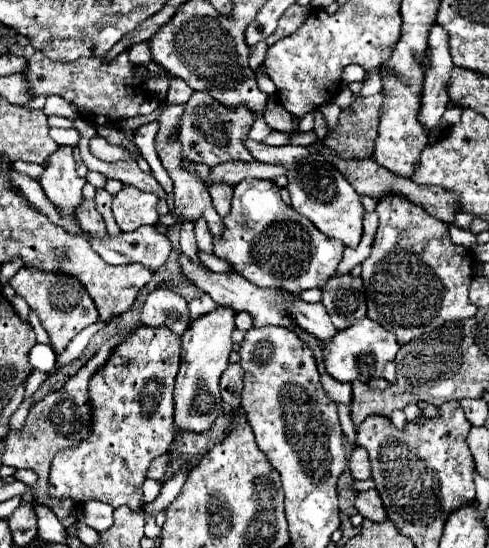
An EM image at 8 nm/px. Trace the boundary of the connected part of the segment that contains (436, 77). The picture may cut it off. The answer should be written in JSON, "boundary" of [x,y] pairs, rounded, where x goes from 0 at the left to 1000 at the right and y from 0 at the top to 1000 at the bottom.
{"boundary":[[[888,40],[875,62],[875,88],[879,88],[879,124],[867,139],[867,172],[863,172],[863,197],[859,197],[859,226],[883,241],[920,182],[916,157],[920,135],[928,128],[928,113],[916,88],[916,62],[912,55]]]}

